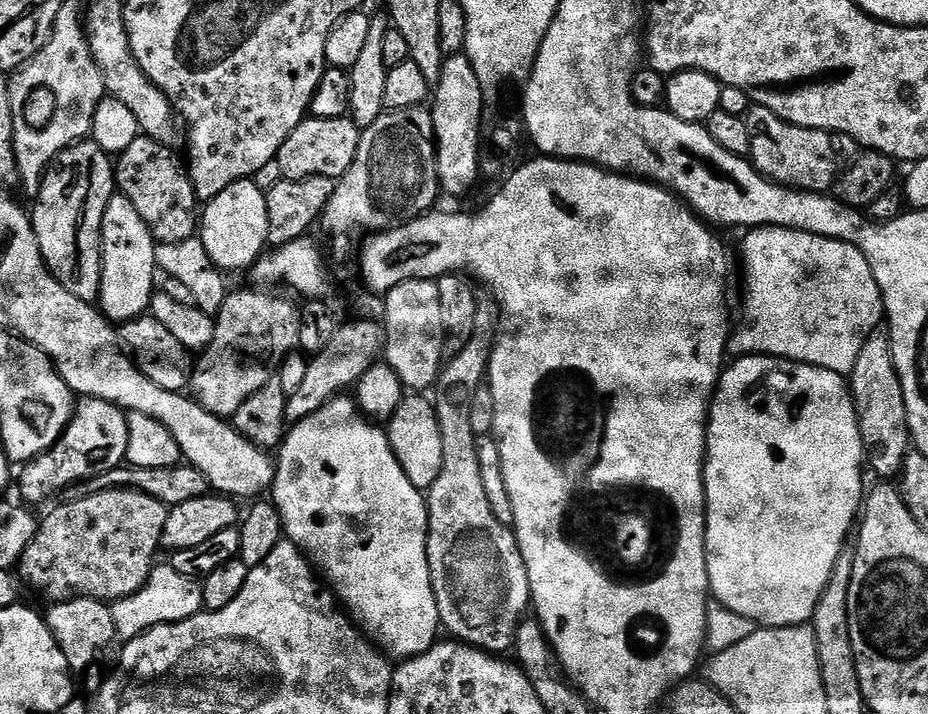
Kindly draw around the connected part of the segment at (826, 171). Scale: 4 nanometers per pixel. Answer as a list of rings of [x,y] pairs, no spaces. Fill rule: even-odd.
[[[753,106],[746,119],[750,130],[750,154],[746,163],[756,177],[780,192],[831,201],[839,193],[848,167],[862,155],[854,138],[826,132],[823,128],[791,124],[759,106]]]

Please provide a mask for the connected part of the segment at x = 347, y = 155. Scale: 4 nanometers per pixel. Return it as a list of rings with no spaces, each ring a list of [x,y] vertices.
[[[350,114],[347,116],[309,115],[282,142],[279,161],[285,176],[313,176],[319,172],[333,178],[341,176],[356,157],[356,146],[360,138],[359,125]]]

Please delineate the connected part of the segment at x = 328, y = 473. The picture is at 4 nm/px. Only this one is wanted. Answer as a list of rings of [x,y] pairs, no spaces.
[[[325,411],[323,414],[301,423],[295,429],[297,432],[293,434],[292,441],[290,441],[291,436],[287,441],[287,444],[289,443],[288,456],[286,452],[286,459],[282,464],[282,475],[278,481],[278,507],[284,523],[284,539],[287,547],[291,548],[293,552],[300,553],[301,557],[318,573],[319,579],[326,582],[326,587],[333,597],[342,604],[344,600],[345,605],[343,604],[343,607],[345,609],[348,607],[360,619],[361,626],[370,635],[376,636],[377,645],[375,644],[375,647],[393,665],[396,663],[400,664],[399,666],[411,666],[433,652],[438,644],[436,639],[440,636],[440,628],[442,632],[442,621],[434,594],[434,578],[432,577],[430,554],[428,553],[428,505],[421,489],[414,487],[410,482],[406,482],[406,478],[402,478],[402,474],[390,454],[388,443],[379,431],[365,428],[363,424],[357,423],[348,412],[347,414],[344,412],[327,412]]]

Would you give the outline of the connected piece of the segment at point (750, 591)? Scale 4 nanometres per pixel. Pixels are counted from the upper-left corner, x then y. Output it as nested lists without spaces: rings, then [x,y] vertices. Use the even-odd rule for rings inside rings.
[[[736,354],[731,357],[732,361],[725,363],[719,369],[716,385],[712,388],[712,396],[704,411],[704,438],[700,442],[700,459],[698,461],[698,495],[700,497],[700,574],[702,577],[702,592],[707,599],[712,600],[722,610],[730,610],[730,614],[738,614],[742,618],[751,620],[760,626],[771,626],[774,624],[797,623],[812,607],[812,599],[816,595],[820,584],[824,581],[829,571],[828,563],[836,552],[836,543],[840,540],[840,527],[844,524],[844,515],[848,512],[848,499],[852,496],[852,463],[858,460],[858,441],[856,438],[856,427],[852,417],[852,407],[846,402],[844,393],[844,381],[835,372],[827,372],[824,368],[811,368],[805,364],[792,364],[789,360],[779,360],[773,356],[754,356],[751,354]]]

